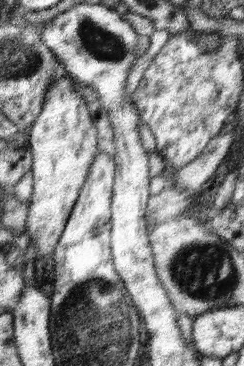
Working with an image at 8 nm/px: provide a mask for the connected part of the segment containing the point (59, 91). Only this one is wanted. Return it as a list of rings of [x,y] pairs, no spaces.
[[[71,77],[59,78],[47,87],[46,102],[31,126],[26,143],[32,155],[33,188],[25,232],[37,248],[37,257],[53,256],[79,191],[87,179],[91,163],[98,154],[96,128],[85,98],[75,89]]]

